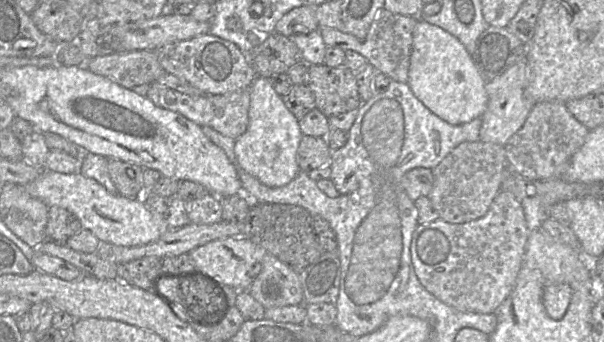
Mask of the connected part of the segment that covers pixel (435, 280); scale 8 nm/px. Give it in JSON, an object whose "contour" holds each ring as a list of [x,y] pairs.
{"contour":[[[500,189],[486,214],[478,219],[453,224],[438,218],[431,223],[418,224],[411,241],[411,260],[420,283],[440,301],[461,312],[494,313],[514,286],[528,235],[520,202],[511,192]]]}

